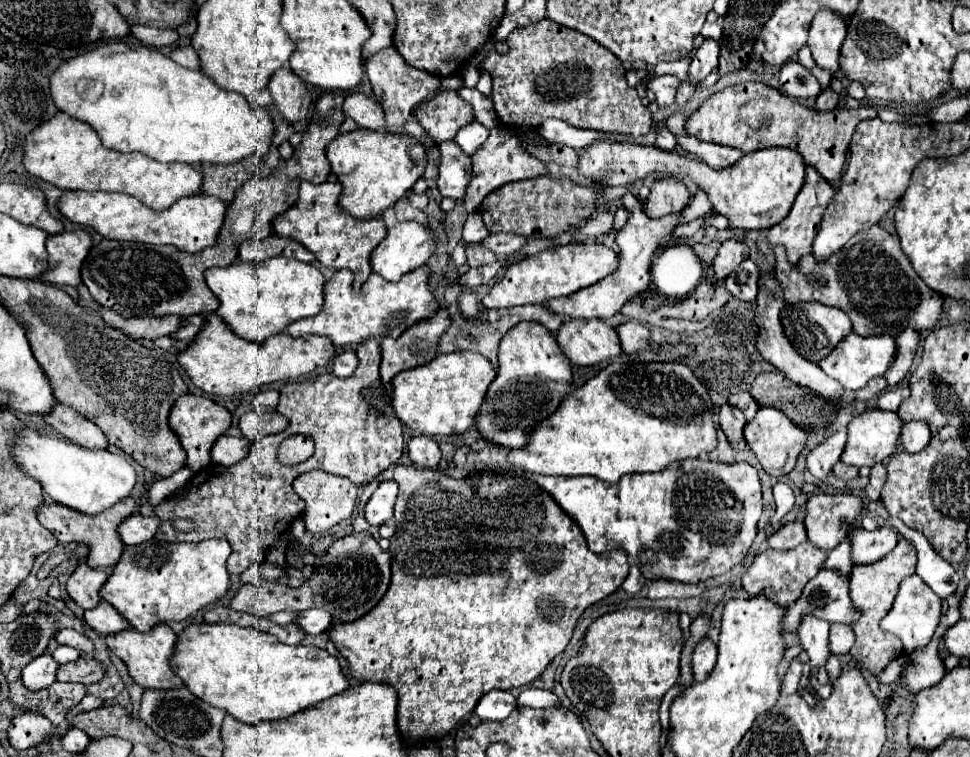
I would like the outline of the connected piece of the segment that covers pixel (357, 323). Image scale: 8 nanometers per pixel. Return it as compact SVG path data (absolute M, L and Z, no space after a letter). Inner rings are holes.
M426 264L422 268L416 268L414 272L408 272L398 282L388 282L372 272L364 282L362 290L356 292L352 288L354 274L350 270L338 270L324 284L324 308L320 310L320 314L296 320L294 324L290 324L290 328L286 328L286 332L290 336L306 336L306 334L328 336L336 346L358 344L366 338L376 336L398 338L404 330L418 324L420 320L432 318L440 310L440 304L428 286L430 276L432 268Z

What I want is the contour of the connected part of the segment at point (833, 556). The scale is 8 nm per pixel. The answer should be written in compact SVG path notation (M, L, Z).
M846 540L842 544L838 544L838 548L828 552L824 568L826 570L834 570L834 572L838 572L844 578L850 574L850 570L852 570L852 564L850 564L850 544L846 544Z

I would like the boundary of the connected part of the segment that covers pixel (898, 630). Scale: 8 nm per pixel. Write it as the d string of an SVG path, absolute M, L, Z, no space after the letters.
M908 576L906 580L902 580L898 596L894 600L892 610L882 618L882 630L898 636L904 644L904 650L910 652L910 648L920 648L930 644L936 626L940 624L940 616L942 616L942 600L940 596L918 576Z

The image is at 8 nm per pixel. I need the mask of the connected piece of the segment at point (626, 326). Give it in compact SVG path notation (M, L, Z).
M628 320L618 326L618 338L620 338L624 354L634 354L640 348L644 348L648 344L648 336L650 336L648 326L644 326L640 322Z

